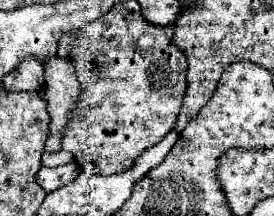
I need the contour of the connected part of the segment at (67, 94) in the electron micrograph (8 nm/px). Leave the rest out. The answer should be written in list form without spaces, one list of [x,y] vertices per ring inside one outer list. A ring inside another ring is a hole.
[[[53,58],[45,62],[45,96],[47,96],[47,106],[51,114],[51,134],[47,138],[45,150],[61,150],[61,134],[65,124],[69,122],[69,114],[73,106],[77,104],[79,96],[83,92],[79,78],[75,74],[75,68],[69,60],[63,58]]]

